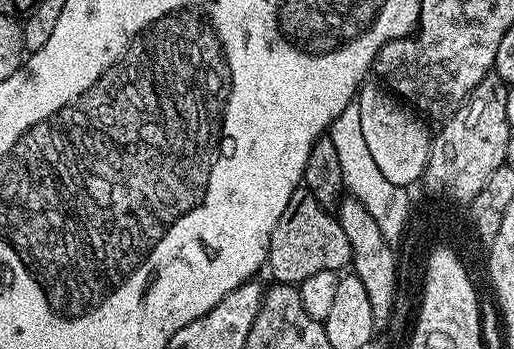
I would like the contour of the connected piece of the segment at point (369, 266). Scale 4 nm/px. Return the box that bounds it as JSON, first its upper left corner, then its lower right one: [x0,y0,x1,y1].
[336,194,400,326]

